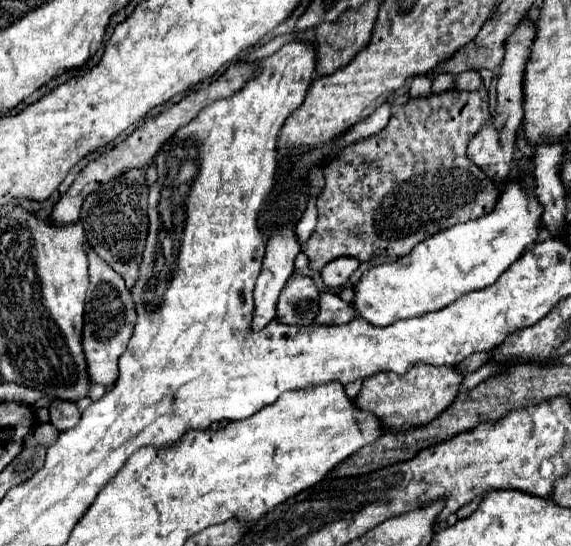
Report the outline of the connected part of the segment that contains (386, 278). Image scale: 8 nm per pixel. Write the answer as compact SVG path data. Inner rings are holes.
M532 161L520 167L518 179L520 183L510 181L504 187L492 213L440 231L418 243L410 255L366 271L354 285L352 307L356 315L374 327L386 327L400 319L438 311L468 291L492 285L536 241L542 223L542 205L534 195Z

